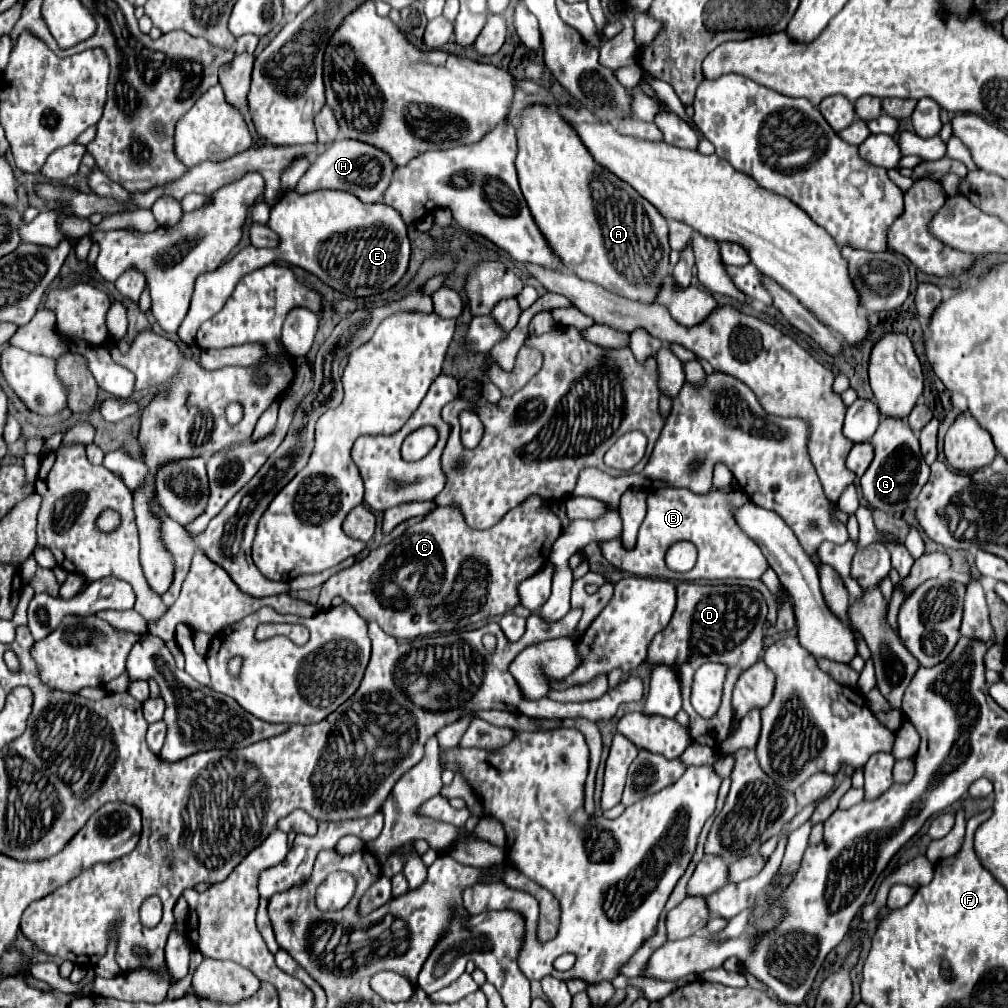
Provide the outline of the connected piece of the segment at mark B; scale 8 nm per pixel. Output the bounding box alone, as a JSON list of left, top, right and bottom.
[602,487,768,585]

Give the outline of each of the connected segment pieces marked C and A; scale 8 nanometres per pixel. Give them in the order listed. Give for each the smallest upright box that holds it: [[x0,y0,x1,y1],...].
[[316,495,560,641],[516,105,670,303]]

